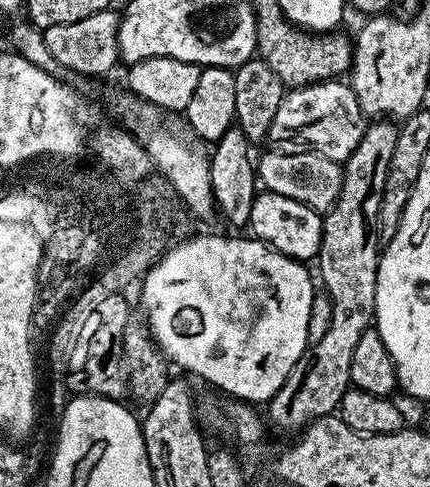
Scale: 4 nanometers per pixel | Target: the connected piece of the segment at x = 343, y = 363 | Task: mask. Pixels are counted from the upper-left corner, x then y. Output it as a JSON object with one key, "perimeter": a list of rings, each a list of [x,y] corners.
{"perimeter":[[[378,119],[365,126],[356,151],[344,162],[342,189],[322,223],[322,242],[316,264],[320,285],[332,303],[332,323],[320,343],[310,345],[292,367],[284,387],[268,402],[270,421],[286,433],[297,434],[316,419],[331,416],[341,406],[342,396],[351,388],[352,351],[366,329],[371,328],[376,307],[376,275],[380,245],[372,239],[380,211],[392,151],[396,151],[398,125]]]}

